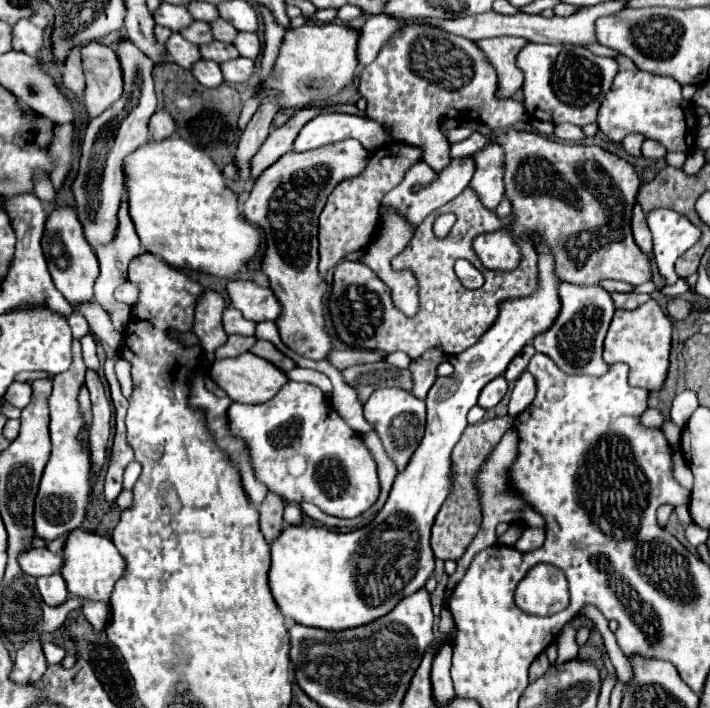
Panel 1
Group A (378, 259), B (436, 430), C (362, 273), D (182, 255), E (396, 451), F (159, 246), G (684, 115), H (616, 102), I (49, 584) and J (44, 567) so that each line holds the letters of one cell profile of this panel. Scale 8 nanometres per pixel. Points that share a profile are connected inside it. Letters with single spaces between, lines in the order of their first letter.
A
B
C
D F
E
G H
I
J

